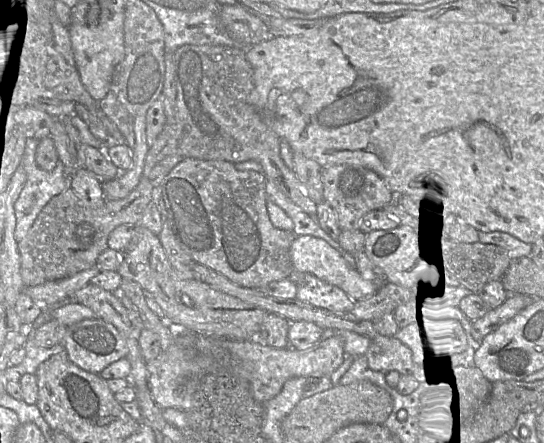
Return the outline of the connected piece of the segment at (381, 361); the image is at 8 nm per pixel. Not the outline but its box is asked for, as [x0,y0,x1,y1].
[365,334,415,376]

